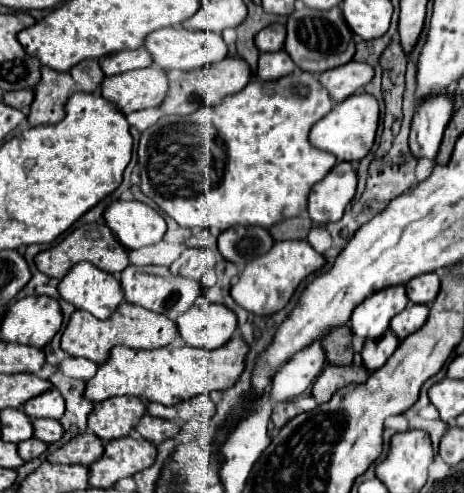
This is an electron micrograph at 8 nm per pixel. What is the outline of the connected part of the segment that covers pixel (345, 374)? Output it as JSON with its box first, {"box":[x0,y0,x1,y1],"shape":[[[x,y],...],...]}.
{"box":[312,365,368,403],"shape":[[[328,365],[318,379],[314,381],[312,395],[318,403],[330,401],[330,397],[348,383],[364,383],[368,379],[368,371],[364,365]]]}

